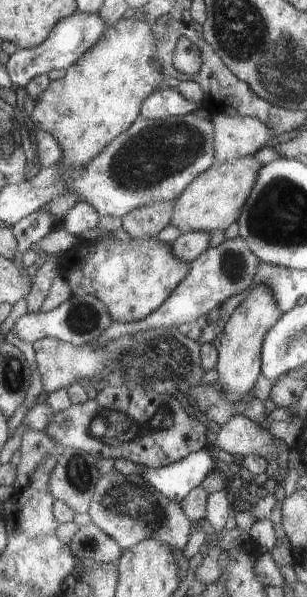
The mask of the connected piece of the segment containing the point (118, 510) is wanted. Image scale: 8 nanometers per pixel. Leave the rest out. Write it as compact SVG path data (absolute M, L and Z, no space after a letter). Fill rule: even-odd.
M114 469L99 478L88 514L92 522L118 541L123 550L153 538L183 551L192 525L180 503L167 499L139 474L122 474Z

